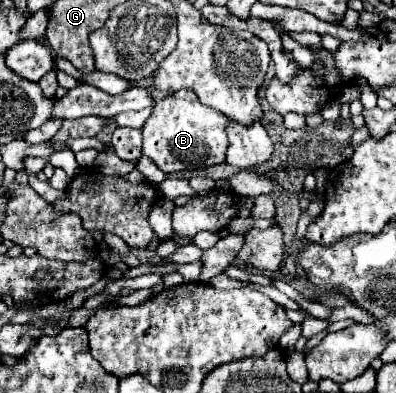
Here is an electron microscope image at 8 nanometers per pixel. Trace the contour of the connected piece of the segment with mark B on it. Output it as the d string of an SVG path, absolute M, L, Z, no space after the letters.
M176 91L154 105L152 115L142 127L144 155L150 157L158 165L158 169L168 175L176 171L194 171L220 165L224 163L226 149L230 145L224 131L226 125L228 119L224 117L224 113L200 105L192 91Z

